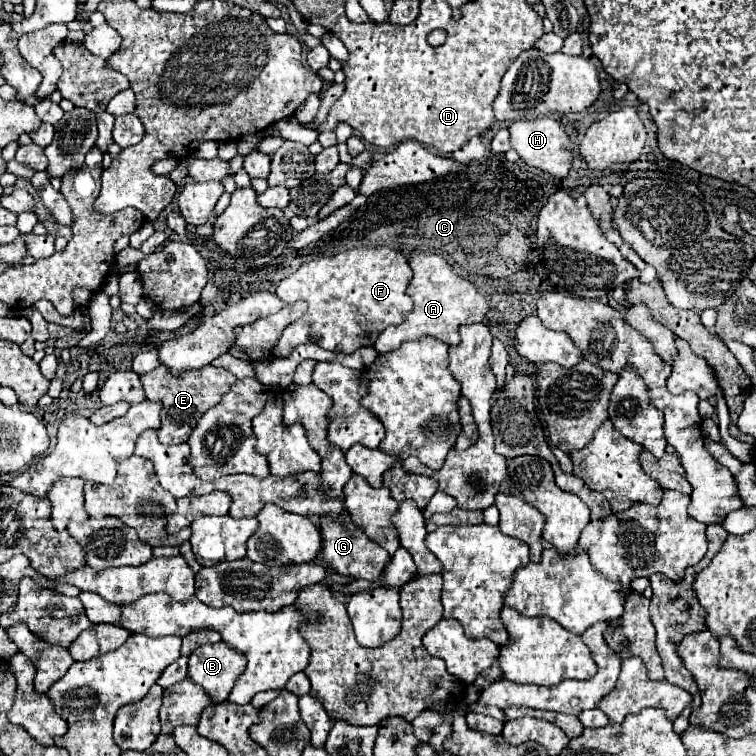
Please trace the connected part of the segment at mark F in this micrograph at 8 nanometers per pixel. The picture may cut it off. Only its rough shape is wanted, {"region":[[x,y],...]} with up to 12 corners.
{"region":[[387,246],[303,264],[279,282],[309,308],[273,356],[315,342],[373,346],[413,308],[407,258]]}

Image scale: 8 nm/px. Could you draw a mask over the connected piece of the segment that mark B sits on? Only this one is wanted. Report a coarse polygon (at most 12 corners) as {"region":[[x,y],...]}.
{"region":[[225,642],[189,656],[187,678],[225,702],[247,658]]}

